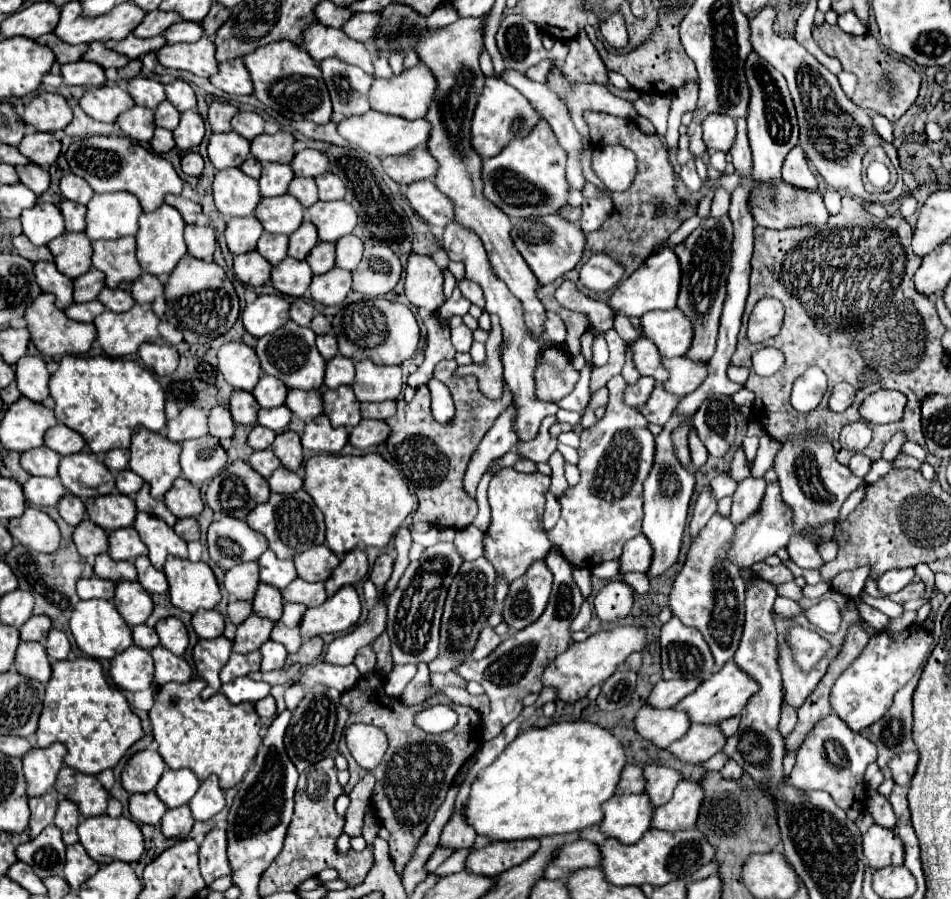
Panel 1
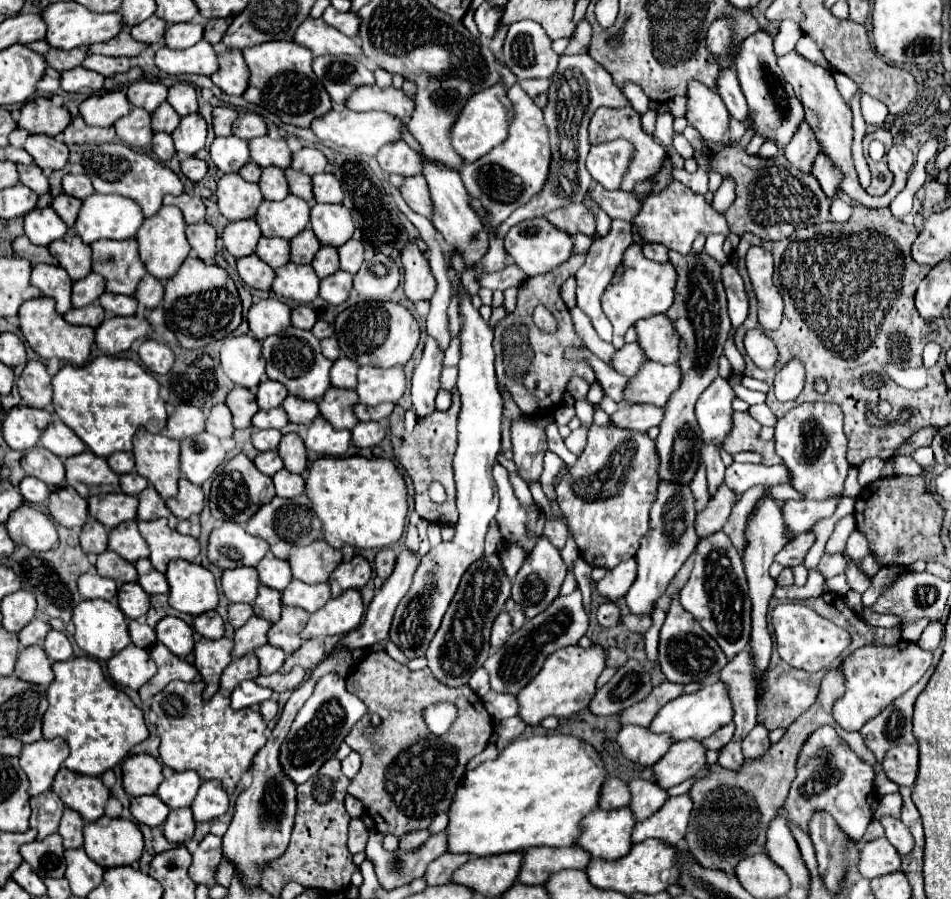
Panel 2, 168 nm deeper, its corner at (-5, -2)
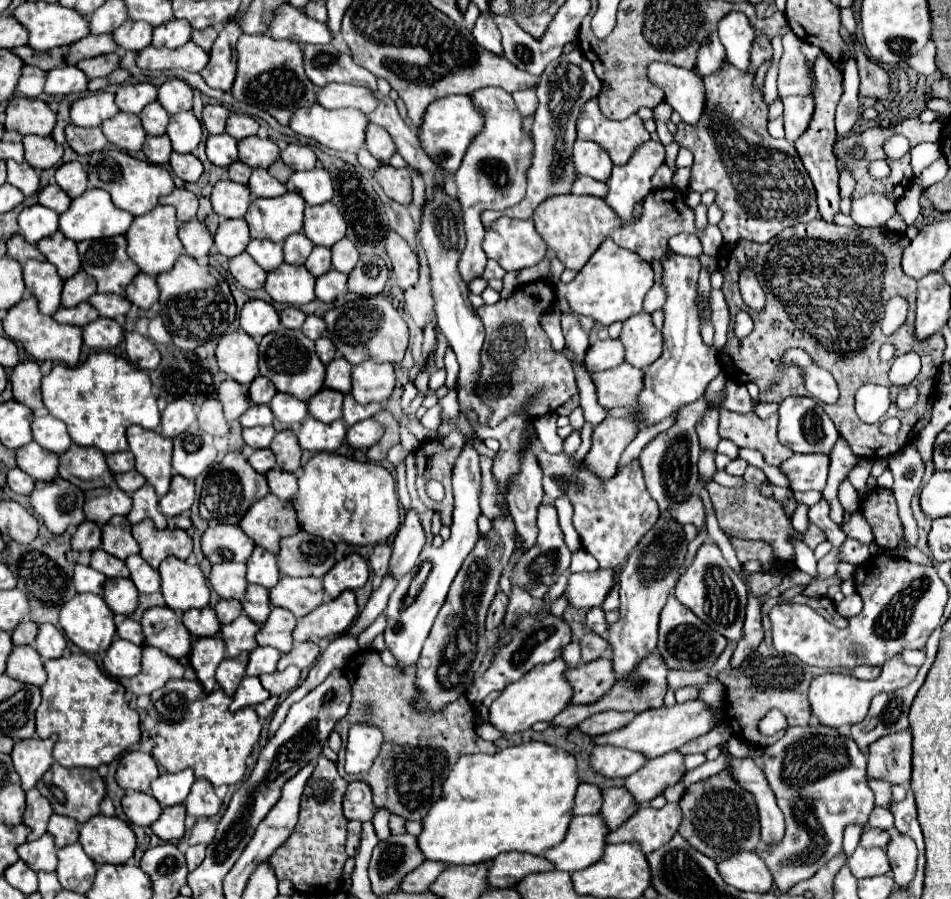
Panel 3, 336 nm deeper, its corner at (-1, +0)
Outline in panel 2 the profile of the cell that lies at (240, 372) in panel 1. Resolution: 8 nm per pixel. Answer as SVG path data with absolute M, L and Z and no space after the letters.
M250 334L226 338L220 350L220 360L226 376L234 384L256 392L258 382L264 378L264 362L258 340Z

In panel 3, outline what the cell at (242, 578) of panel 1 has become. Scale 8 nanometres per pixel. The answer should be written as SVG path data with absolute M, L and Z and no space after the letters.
M222 562L212 566L210 584L218 592L220 598L236 598L242 600L246 592L246 564L238 562Z

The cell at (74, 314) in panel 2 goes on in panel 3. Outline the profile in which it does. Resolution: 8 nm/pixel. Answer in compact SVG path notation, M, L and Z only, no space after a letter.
M82 302L74 308L58 308L58 312L52 316L58 324L72 324L72 326L86 326L90 322L94 322L98 318L98 310L88 304L88 302Z

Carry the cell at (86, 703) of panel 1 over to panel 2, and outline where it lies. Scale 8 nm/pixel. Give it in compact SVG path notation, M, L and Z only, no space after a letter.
M88 656L66 660L66 662L54 662L52 670L56 674L54 682L48 688L48 710L46 718L42 720L42 734L46 740L50 738L64 738L70 746L70 756L66 758L64 766L68 770L74 770L84 776L100 776L106 770L114 768L136 744L148 738L148 728L142 718L142 710L134 706L134 702L128 698L128 694L120 688L116 688L110 680L106 680L100 664Z

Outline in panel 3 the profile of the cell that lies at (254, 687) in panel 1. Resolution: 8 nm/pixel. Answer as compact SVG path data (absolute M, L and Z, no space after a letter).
M246 676L242 680L242 684L238 686L238 692L232 698L230 710L240 710L244 706L256 706L268 698L270 698L270 694L268 694L268 690L264 690L264 686L260 684L258 678Z

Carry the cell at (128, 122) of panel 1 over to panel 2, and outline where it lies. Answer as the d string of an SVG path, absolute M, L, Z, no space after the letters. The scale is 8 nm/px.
M132 108L128 116L122 116L114 124L116 136L130 148L148 148L152 142L152 126L150 126L150 114L146 110Z

